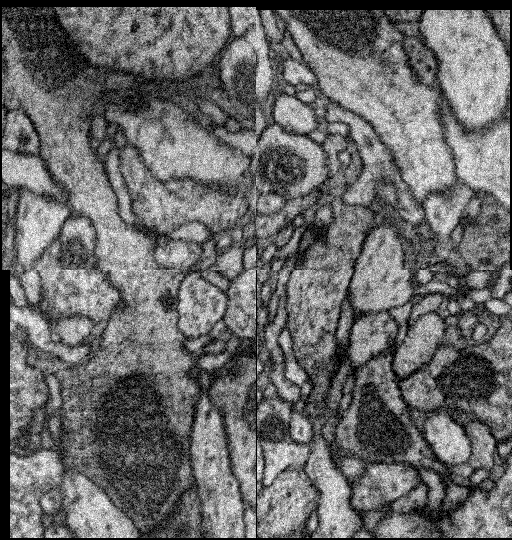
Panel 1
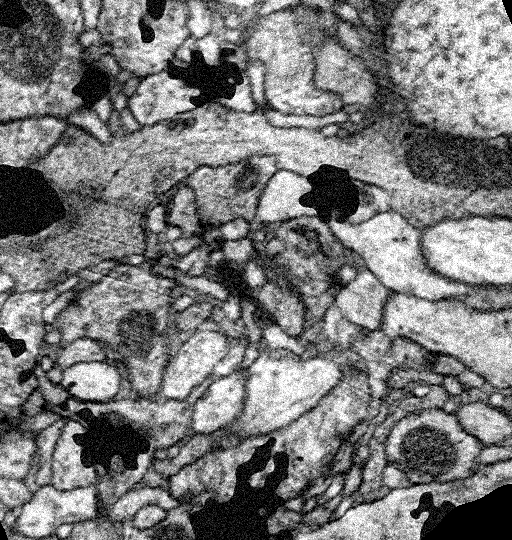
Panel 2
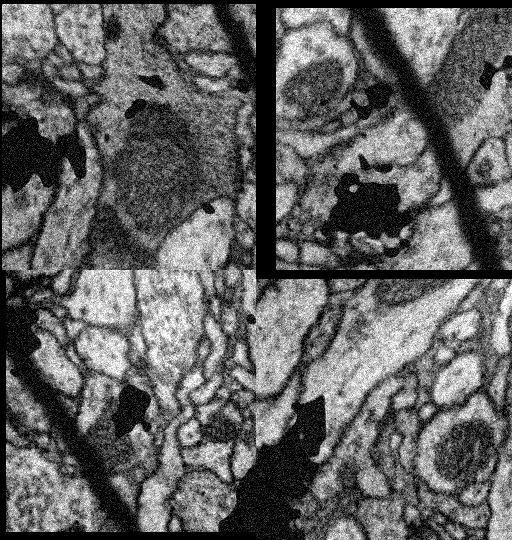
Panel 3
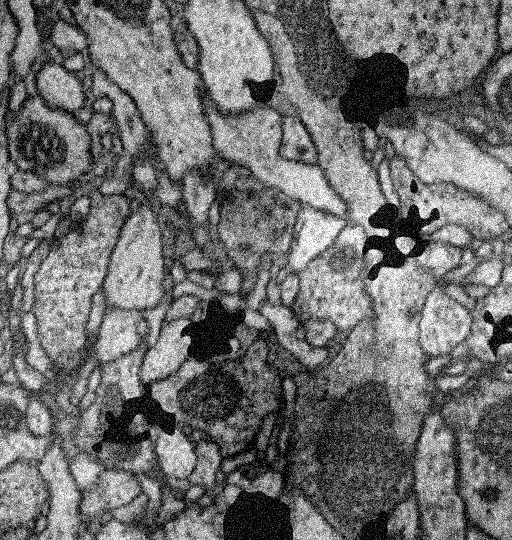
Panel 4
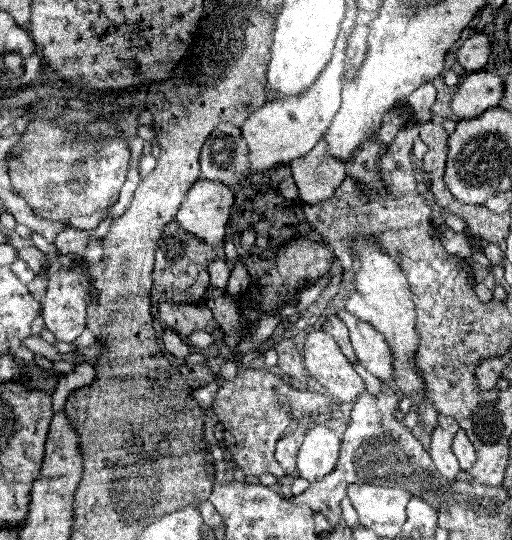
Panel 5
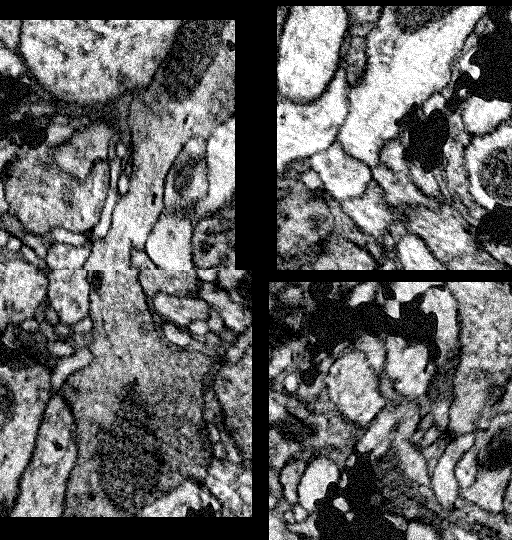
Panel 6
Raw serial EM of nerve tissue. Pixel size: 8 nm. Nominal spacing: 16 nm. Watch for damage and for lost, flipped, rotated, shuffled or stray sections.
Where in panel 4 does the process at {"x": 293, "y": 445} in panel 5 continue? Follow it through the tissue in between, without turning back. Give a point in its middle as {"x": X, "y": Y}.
{"x": 208, "y": 459}

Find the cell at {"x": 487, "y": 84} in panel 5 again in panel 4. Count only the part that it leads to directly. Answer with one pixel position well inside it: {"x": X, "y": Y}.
{"x": 60, "y": 90}

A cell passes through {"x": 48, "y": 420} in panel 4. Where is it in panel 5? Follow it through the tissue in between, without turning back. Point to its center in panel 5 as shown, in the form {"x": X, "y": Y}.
{"x": 463, "y": 449}

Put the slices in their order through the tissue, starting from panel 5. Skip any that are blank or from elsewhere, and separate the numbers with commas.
5, 6, 2, 3, 1, 4

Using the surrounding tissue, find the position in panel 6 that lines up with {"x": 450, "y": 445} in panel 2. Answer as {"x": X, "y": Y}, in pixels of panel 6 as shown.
{"x": 505, "y": 152}

